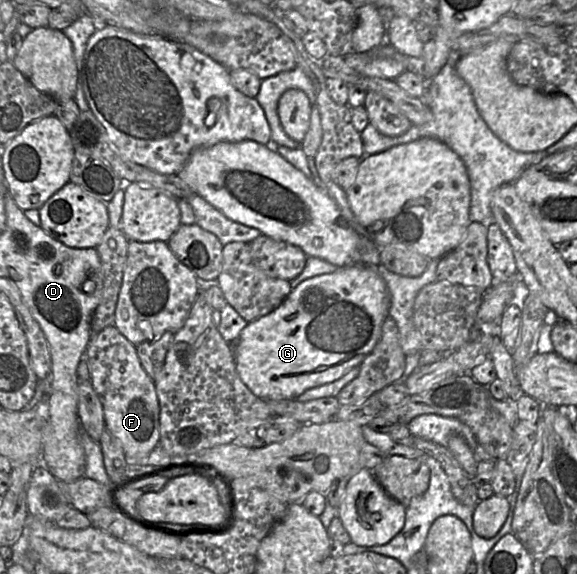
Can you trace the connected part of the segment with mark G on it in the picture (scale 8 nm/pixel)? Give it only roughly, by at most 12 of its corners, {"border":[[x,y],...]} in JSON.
{"border":[[363,264],[305,279],[233,344],[263,400],[373,350],[390,296]]}

